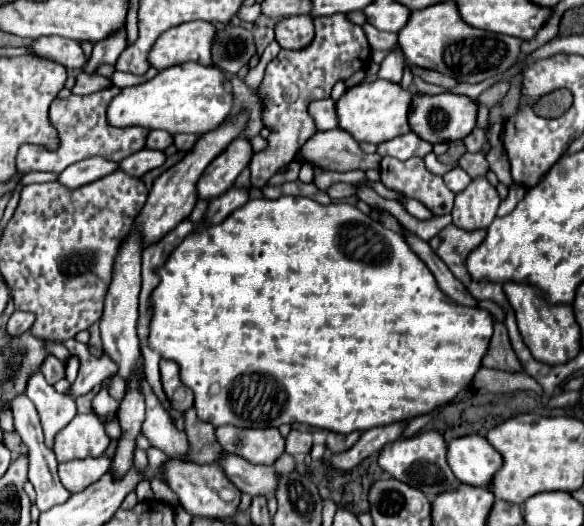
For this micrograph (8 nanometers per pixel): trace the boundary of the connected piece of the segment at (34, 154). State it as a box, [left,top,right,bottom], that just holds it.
[16,86,148,174]

